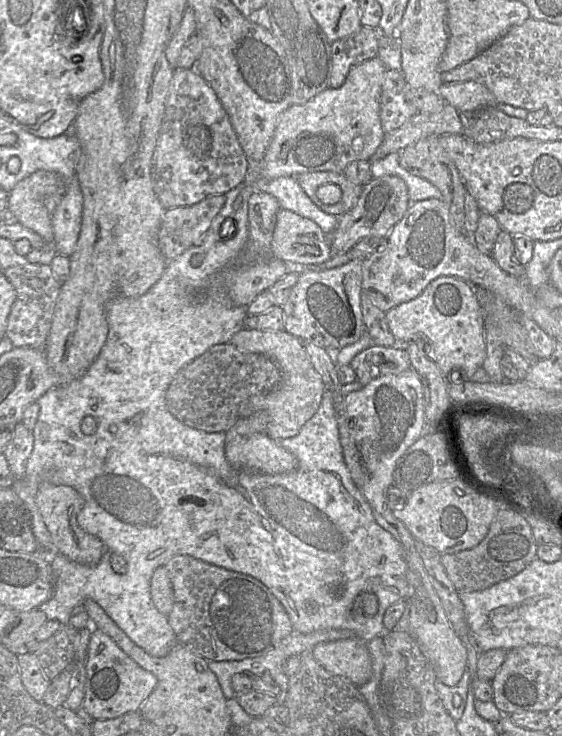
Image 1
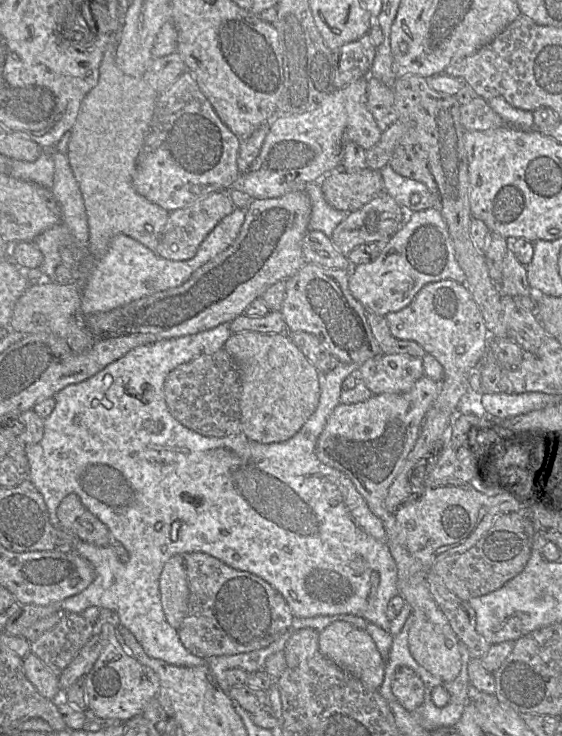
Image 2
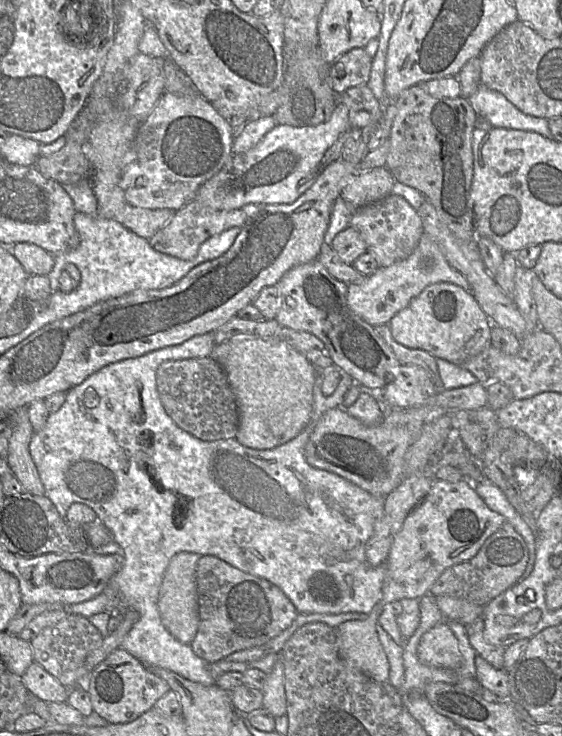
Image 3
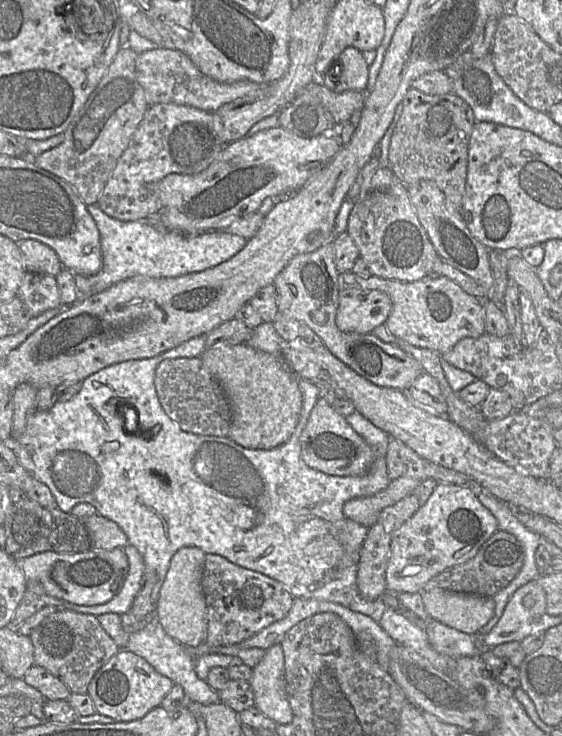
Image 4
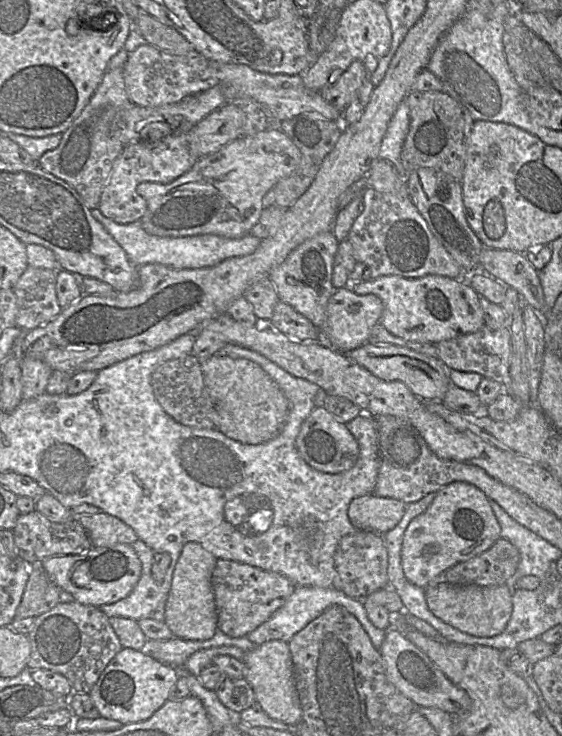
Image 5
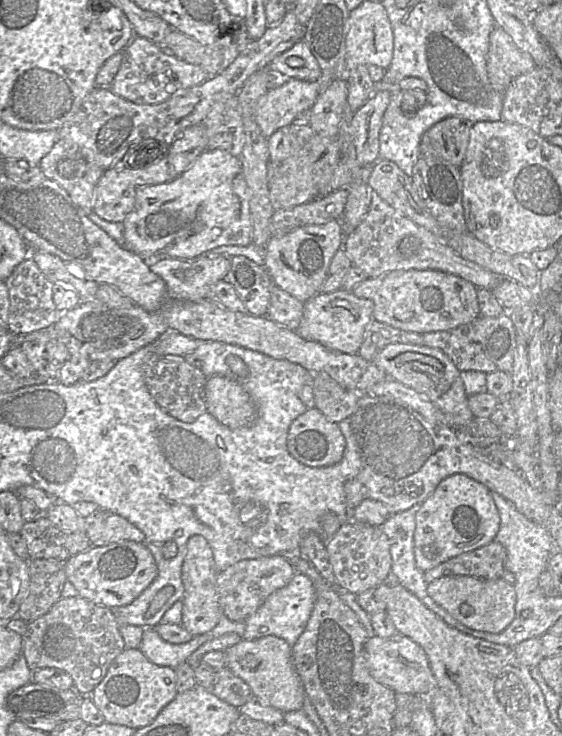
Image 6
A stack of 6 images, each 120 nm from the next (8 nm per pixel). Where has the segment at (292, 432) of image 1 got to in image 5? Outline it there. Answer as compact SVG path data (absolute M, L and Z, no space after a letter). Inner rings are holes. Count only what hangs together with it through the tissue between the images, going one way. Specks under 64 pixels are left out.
M213 355L202 362L204 383L218 415L218 430L242 444L258 445L274 438L285 422L288 400L275 381L255 362Z

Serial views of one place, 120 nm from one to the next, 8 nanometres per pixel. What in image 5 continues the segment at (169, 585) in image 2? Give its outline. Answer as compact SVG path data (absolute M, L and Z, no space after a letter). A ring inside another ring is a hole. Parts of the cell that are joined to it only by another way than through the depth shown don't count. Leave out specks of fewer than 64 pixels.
M197 542L184 545L174 569L171 588L164 605L164 623L174 637L204 641L216 633L217 609L212 587L212 574L217 559Z

